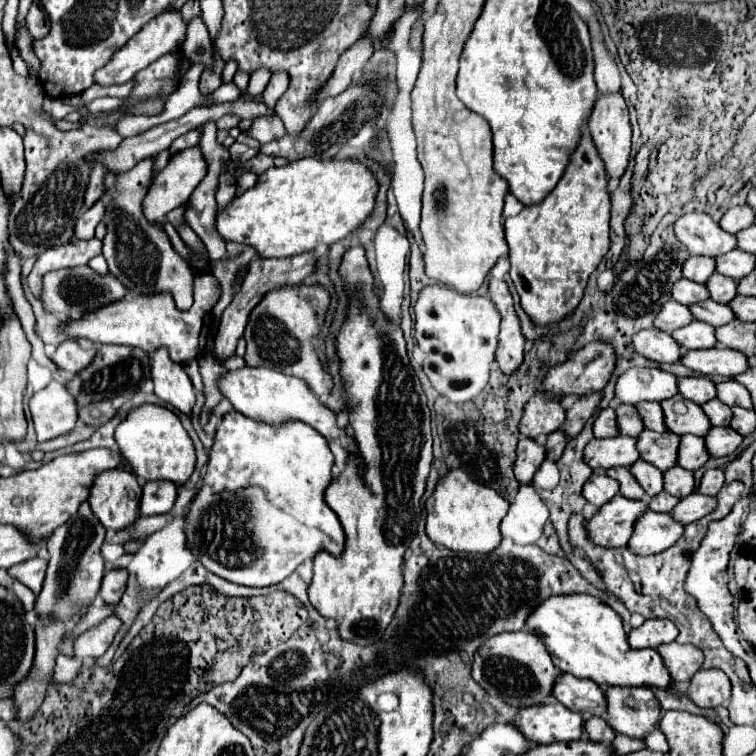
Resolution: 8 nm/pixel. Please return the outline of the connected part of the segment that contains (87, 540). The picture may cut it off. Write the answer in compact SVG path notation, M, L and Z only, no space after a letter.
M81 503L77 515L47 539L47 551L51 557L43 591L39 593L39 599L35 603L37 615L39 611L55 611L55 615L59 615L63 621L69 621L85 613L85 607L93 603L101 587L105 571L105 563L101 557L103 541L105 541L105 527L93 515L89 503Z

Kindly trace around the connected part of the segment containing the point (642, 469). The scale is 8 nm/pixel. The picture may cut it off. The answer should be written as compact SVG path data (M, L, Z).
M639 459L637 463L631 465L631 473L641 483L647 497L655 497L655 495L659 495L663 491L663 473L655 465Z

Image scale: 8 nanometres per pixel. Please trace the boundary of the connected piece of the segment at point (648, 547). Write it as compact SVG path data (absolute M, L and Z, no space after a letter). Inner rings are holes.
M647 509L635 525L627 545L637 555L653 555L671 547L679 537L683 537L683 531L685 527L669 513L655 513Z

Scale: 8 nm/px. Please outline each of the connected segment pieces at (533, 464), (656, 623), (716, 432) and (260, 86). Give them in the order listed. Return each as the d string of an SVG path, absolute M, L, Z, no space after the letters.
M519 439L517 461L515 461L515 477L519 477L519 483L529 483L539 465L545 461L545 457L547 453L543 445L531 439Z
M647 619L639 629L631 629L627 641L633 649L659 647L663 643L671 643L677 637L677 627L669 619Z
M711 427L705 435L705 447L713 457L731 455L743 443L743 437L731 427Z
M259 67L255 73L251 73L249 81L249 95L261 95L271 79L271 71L267 67Z

